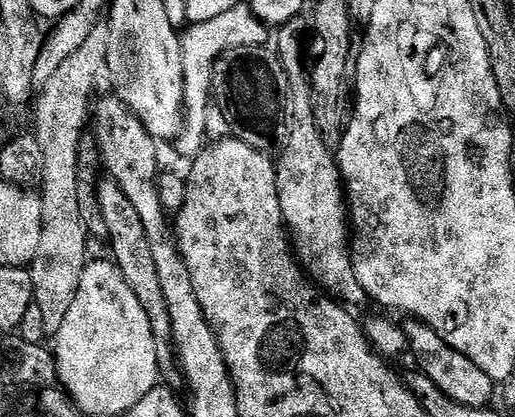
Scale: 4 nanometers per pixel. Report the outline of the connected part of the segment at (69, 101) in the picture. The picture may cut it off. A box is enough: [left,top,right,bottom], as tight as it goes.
[29,26,111,337]

